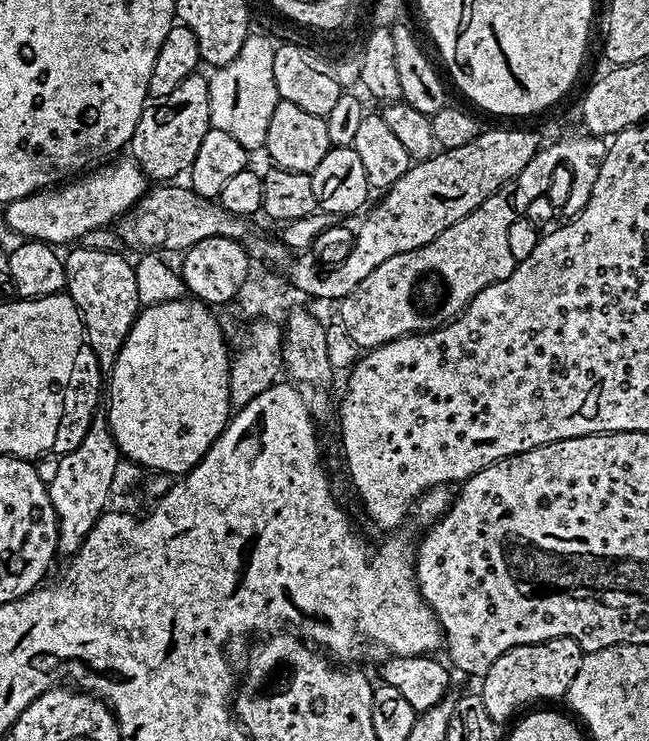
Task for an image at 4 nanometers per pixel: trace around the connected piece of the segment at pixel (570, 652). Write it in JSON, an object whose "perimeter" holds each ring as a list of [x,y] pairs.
{"perimeter":[[[570,638],[514,646],[514,650],[506,650],[506,654],[502,654],[502,658],[498,658],[498,662],[494,662],[494,666],[484,673],[484,685],[478,688],[478,694],[486,706],[486,714],[490,714],[490,718],[497,722],[511,721],[521,711],[519,708],[523,704],[552,700],[555,696],[563,697],[570,682],[574,682],[574,674],[578,674],[578,666],[582,666],[584,657],[585,653],[581,652],[578,642]]]}

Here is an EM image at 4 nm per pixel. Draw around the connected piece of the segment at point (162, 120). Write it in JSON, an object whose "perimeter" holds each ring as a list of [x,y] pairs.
{"perimeter":[[[193,74],[178,82],[178,87],[170,90],[166,98],[145,104],[138,118],[138,126],[130,141],[130,156],[140,165],[145,177],[156,179],[153,181],[172,182],[179,172],[187,173],[198,154],[198,146],[202,146],[202,138],[206,138],[212,122],[210,90],[208,76],[200,75]]]}

